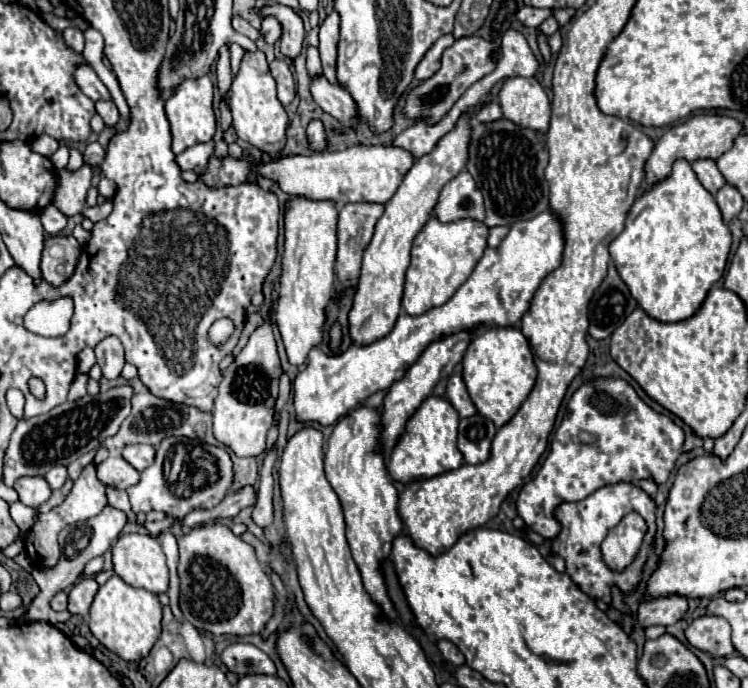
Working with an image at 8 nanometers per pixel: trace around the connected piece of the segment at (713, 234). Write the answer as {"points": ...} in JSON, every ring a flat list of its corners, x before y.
{"points":[[678,159,672,165,672,173,664,181,644,187,644,191,636,197,632,209,628,211,624,231,610,243,608,249,622,281,628,285,638,305,658,321,676,323,694,315,708,289,722,277,730,245,732,233,724,223,714,197,702,187,692,171,692,165,686,159]]}

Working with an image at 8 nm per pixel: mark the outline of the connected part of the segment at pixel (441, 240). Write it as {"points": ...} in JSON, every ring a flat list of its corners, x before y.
{"points":[[428,219,422,231,416,235,412,245,412,263,406,271,406,285,402,307,410,315,420,315,430,307,438,307,454,295,454,291,466,281,466,275,474,269,476,261,486,249,488,227,484,223,474,223,474,219,458,219,458,223,442,223,438,219]]}

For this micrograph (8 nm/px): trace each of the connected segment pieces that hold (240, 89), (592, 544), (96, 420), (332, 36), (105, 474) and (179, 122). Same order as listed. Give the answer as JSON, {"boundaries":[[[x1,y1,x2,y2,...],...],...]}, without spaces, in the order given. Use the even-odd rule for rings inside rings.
{"boundaries":[[[262,51,244,55,244,59,240,63,240,71,232,81,230,93,232,93,230,111,234,117,234,129,236,129,238,137,242,141,258,147,260,151,268,153,272,159,276,159,286,145,288,115,284,111,284,105,276,97,276,83,270,75,270,69,268,69,268,63,266,63,266,57]],[[616,483,616,485,606,485,602,489,598,489,596,493,588,495,584,501,578,503,564,503,562,507,558,507,556,511,558,521,562,523,562,531,560,535,554,539,552,549,554,553,562,555,566,561,566,573,570,575,570,579,574,579,574,583,590,597,598,597,604,603,610,603,610,587,618,585,624,593,630,593,640,577,642,577,642,565,646,561,648,549,654,541,654,533,656,533,656,505,650,499,650,495,646,495,640,487,632,485,632,483],[628,513,640,513,646,519,648,531,644,537,644,551,638,551,638,557,634,559,634,563,630,563,630,567,626,567,624,571,610,571,610,567,606,567,602,553,600,553,600,543,602,539,608,535,608,531,612,527,616,527,624,515]],[[128,385,114,387,96,397,86,395,78,401,66,401,44,415,32,419,20,419,14,429,6,455,4,455,4,483,14,485,18,477,24,475,46,475,52,465,68,465,80,455,100,447,108,435,114,435,120,423,130,415,132,389]],[[332,11,326,21,320,27,320,59,322,59,322,69,324,69,324,77,330,83,338,83,336,77,336,45,338,45,338,35,340,33,340,17,336,11]],[[112,453,106,461,98,463,96,475,104,485,110,485,116,489,128,489,130,485,136,485,140,479,140,473,118,453]],[[202,75,198,79,184,79,178,87,174,87,174,95,166,101,166,117,170,121,172,151,176,155,196,143,204,143,212,139,216,131,212,97,214,97,214,85,208,75]]]}

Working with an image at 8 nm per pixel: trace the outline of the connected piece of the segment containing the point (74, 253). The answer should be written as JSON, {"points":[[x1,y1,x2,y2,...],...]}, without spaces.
{"points":[[56,235,46,241,42,253,42,277,52,287,60,287,74,275,74,267,78,265,78,255,82,253,80,243,74,237]]}

